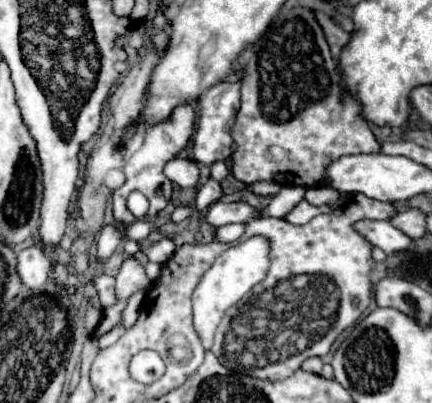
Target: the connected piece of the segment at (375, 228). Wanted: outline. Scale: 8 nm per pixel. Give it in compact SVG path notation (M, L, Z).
M360 221L356 229L360 229L360 233L364 233L374 247L380 247L386 253L400 253L412 243L412 239L396 229L390 221Z

